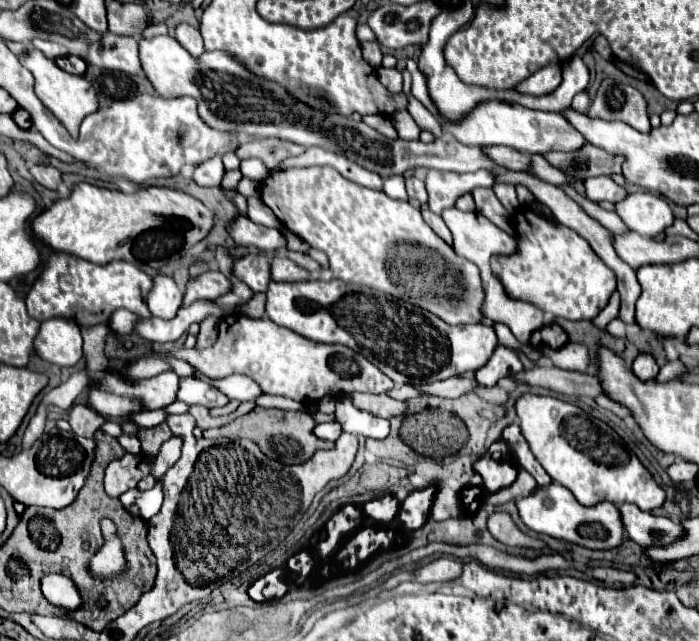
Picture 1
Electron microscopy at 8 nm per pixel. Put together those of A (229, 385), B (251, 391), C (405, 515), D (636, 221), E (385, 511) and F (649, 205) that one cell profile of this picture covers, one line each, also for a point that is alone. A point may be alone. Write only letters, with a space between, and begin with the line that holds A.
A B
C
D F
E

